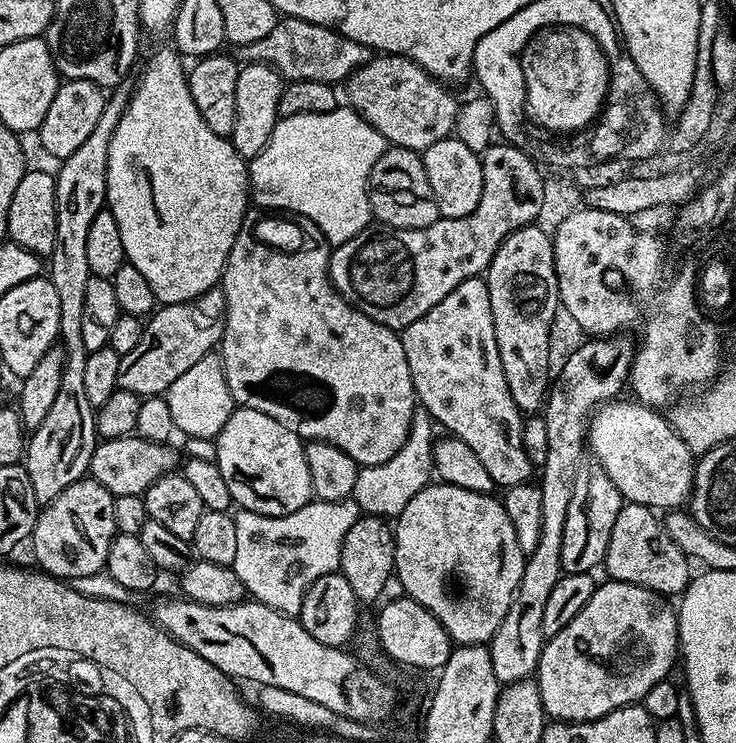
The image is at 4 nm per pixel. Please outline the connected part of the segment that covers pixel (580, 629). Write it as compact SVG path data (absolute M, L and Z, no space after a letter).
M614 579L607 583L601 583L594 590L590 602L582 606L570 626L545 639L544 649L540 651L534 679L540 685L544 715L553 721L581 724L583 720L602 718L615 708L643 701L646 690L669 679L673 675L672 667L675 664L677 667L680 635L673 605L671 608L665 597L642 586Z

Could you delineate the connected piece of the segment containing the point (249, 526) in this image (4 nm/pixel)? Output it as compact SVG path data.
M417 407L402 450L386 462L361 467L358 478L354 478L354 490L349 499L326 502L313 498L306 506L285 516L260 516L256 512L241 511L236 516L238 551L234 553L231 568L244 583L245 593L282 614L299 617L304 591L315 580L322 578L322 574L339 569L346 530L354 526L362 513L381 518L400 516L410 498L414 498L414 494L418 494L418 490L425 488L433 479L432 428L434 421L431 414L425 408Z

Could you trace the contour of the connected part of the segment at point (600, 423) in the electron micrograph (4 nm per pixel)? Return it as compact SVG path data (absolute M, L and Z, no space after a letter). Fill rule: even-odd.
M617 398L607 404L601 404L595 412L592 413L591 420L588 421L588 435L586 437L587 447L590 449L591 455L598 462L602 462L602 468L606 470L606 474L610 474L610 482L614 482L614 486L618 486L621 496L630 504L641 504L653 510L676 510L681 506L689 503L692 494L692 479L696 473L696 466L694 463L694 453L691 448L686 446L684 439L676 433L675 428L667 419L660 417L661 413L655 408L648 407L647 404L641 404L635 399Z

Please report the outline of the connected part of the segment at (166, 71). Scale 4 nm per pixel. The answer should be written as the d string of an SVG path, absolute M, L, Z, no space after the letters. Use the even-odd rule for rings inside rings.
M171 47L168 48L158 49L149 58L148 69L141 74L136 89L134 87L131 89L126 110L110 138L108 169L106 170L106 186L108 187L106 208L114 214L114 222L118 222L118 234L122 234L125 261L132 264L134 270L140 271L142 278L146 278L146 282L150 282L150 290L154 290L156 299L161 305L181 304L187 300L196 300L221 283L224 268L228 264L230 246L234 246L236 237L241 235L243 228L240 227L244 224L244 215L248 212L248 204L250 205L248 164L245 157L240 156L238 150L234 150L229 137L214 134L214 130L210 130L210 126L202 122L202 114L198 114L198 106L194 106L194 98L190 98L185 65L180 65L181 57Z

